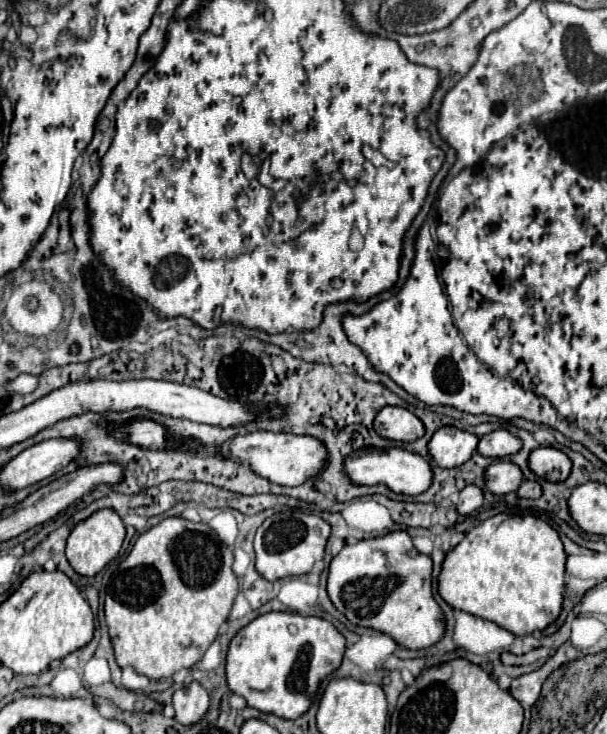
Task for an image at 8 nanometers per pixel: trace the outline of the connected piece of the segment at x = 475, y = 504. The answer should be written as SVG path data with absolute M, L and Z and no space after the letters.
M465 486L459 492L459 504L457 504L457 512L461 516L469 516L473 514L479 506L483 504L483 492L477 486Z

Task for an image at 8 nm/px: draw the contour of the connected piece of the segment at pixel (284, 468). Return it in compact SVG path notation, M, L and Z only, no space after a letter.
M257 430L257 432L249 432L249 434L235 434L233 438L227 440L229 444L229 456L237 462L245 462L249 464L249 468L273 482L273 484L281 484L281 486L299 486L303 484L307 478L315 476L317 472L323 470L323 460L327 456L323 444L311 436L295 436L295 434L275 434L275 432L265 432L265 430Z

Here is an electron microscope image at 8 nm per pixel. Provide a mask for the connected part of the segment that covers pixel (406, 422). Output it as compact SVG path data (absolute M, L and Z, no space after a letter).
M397 406L381 408L373 420L373 428L381 438L397 442L413 442L425 434L423 422L409 410Z

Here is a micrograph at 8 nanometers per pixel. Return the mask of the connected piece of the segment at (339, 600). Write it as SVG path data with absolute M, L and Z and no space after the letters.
M395 530L395 532L389 532L387 536L361 540L353 546L345 544L343 550L331 560L327 592L333 606L341 614L345 614L351 624L383 632L391 636L403 648L421 650L421 648L429 648L437 644L445 632L445 614L439 608L439 604L433 600L431 572L433 572L431 558L425 554L419 554L413 548L411 536L405 530Z

